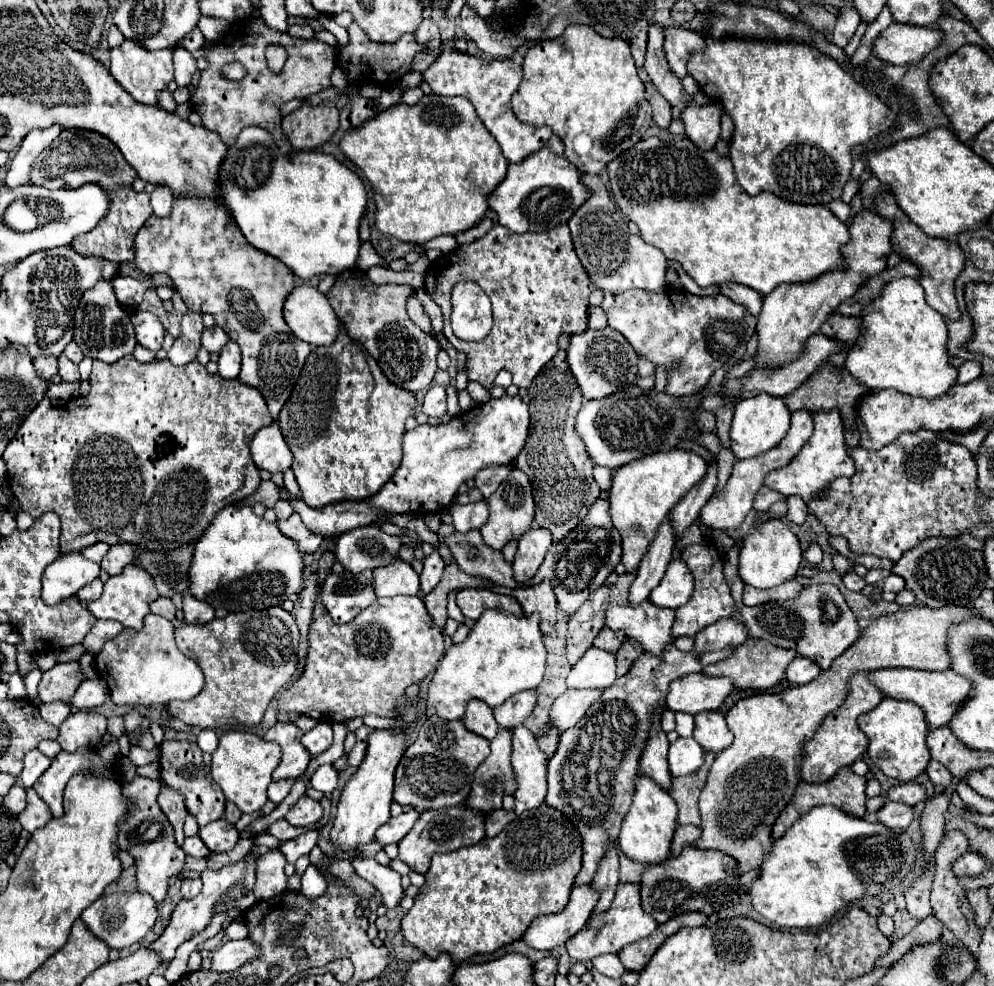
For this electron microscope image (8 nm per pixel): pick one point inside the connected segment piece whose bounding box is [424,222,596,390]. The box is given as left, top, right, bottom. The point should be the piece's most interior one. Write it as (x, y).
(539, 290)

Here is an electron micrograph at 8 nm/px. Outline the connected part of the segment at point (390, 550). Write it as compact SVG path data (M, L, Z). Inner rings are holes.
M362 526L340 534L336 542L336 558L348 572L374 570L386 566L398 558L398 548L402 546L398 536L390 536L376 526Z

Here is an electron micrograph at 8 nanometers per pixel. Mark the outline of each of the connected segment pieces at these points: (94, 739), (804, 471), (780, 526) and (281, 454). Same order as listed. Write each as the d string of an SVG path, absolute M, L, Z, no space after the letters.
M74 712L58 728L58 744L66 752L76 752L80 746L96 746L106 734L106 718L96 712Z
M834 410L828 412L812 412L814 420L814 434L810 440L802 446L802 450L792 458L792 462L784 468L772 470L766 474L764 484L776 492L782 492L784 496L800 496L804 502L810 502L812 498L820 496L820 492L838 476L852 476L854 464L848 456L848 448L844 446L844 428L840 414Z
M772 518L762 524L754 524L750 532L742 538L740 550L738 550L738 576L744 584L750 584L754 588L772 588L786 580L792 580L798 572L802 560L802 550L796 534L790 530L790 526L780 520Z
M276 422L256 432L250 444L250 454L254 464L270 474L286 472L292 466L292 452L284 444L284 436L280 436L280 426Z

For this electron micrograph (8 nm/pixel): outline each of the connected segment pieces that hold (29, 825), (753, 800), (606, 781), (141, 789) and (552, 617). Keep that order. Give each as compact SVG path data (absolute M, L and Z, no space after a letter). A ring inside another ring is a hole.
M26 788L26 792L28 792L28 808L18 816L18 820L24 830L34 832L52 820L52 812L48 804L34 792L34 788Z
M912 606L904 612L880 616L870 622L862 636L820 676L804 686L792 686L776 694L754 694L738 700L726 714L726 722L734 732L730 748L720 752L708 772L708 780L698 798L702 816L702 836L696 848L712 848L736 860L734 874L740 876L760 866L764 852L772 846L772 822L790 802L796 784L800 782L802 744L818 730L826 714L836 710L846 694L848 680L856 672L880 668L918 668L918 670L948 670L946 636L948 626L970 618L970 610L962 606Z
M674 642L666 644L660 656L644 652L636 658L626 676L618 678L604 690L600 700L588 710L588 716L584 716L574 728L562 732L560 748L556 750L556 756L552 756L552 762L548 762L546 802L564 812L582 834L584 856L576 886L592 882L598 862L610 848L610 840L618 838L622 818L632 802L634 778L638 774L644 740L648 738L650 718L656 708L666 708L664 696L668 694L668 684L680 676L700 672L704 666L724 660L730 654L732 650L710 654L698 654L696 650L682 652Z
M136 776L132 782L122 784L122 792L126 792L126 798L132 802L132 814L128 822L118 830L118 844L128 846L126 852L136 860L138 890L148 892L156 902L162 902L166 898L168 880L184 868L186 854L182 848L176 846L174 828L156 802L158 790L160 784L156 780L148 780L142 776Z
M544 580L536 586L528 586L528 588L506 588L506 586L494 586L492 588L498 594L508 594L514 596L524 614L532 614L532 612L540 612L542 614L542 634L550 634L554 632L554 624L556 624L556 598L554 598L554 590L552 586Z

